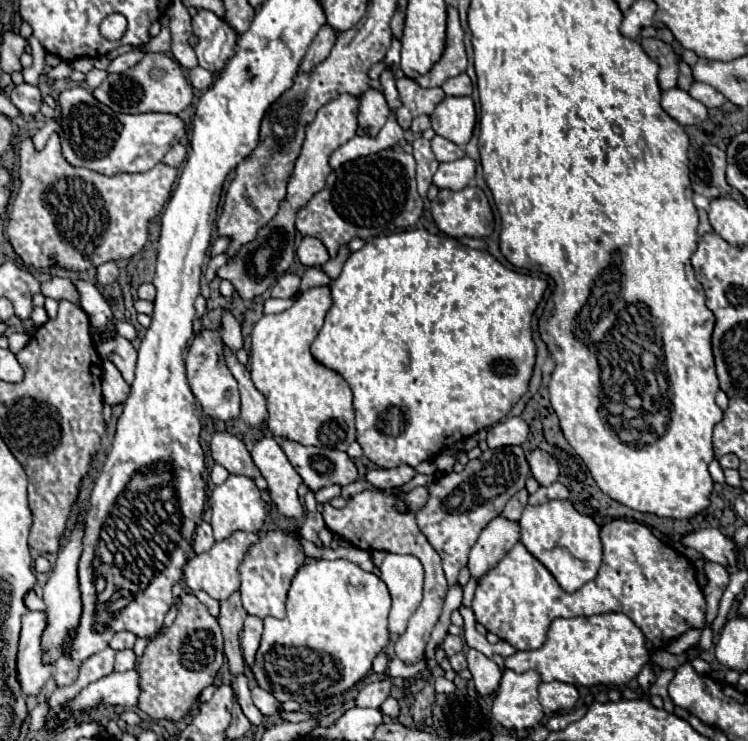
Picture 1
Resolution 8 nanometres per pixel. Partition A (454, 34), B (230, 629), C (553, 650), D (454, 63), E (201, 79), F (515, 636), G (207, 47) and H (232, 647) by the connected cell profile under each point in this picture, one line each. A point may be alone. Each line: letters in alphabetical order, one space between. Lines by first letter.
A D
B H
C
E
F
G

